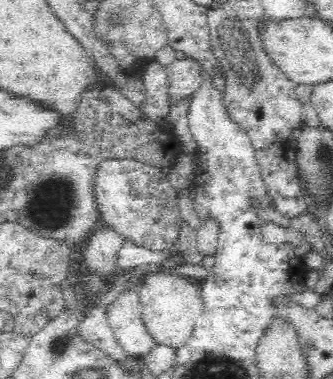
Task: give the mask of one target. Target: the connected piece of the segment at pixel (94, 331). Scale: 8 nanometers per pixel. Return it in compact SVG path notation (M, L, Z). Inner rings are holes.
M94 301L89 314L79 323L78 329L87 342L99 347L99 350L108 354L113 360L123 362L129 356L111 330L106 308L107 306L97 307Z

